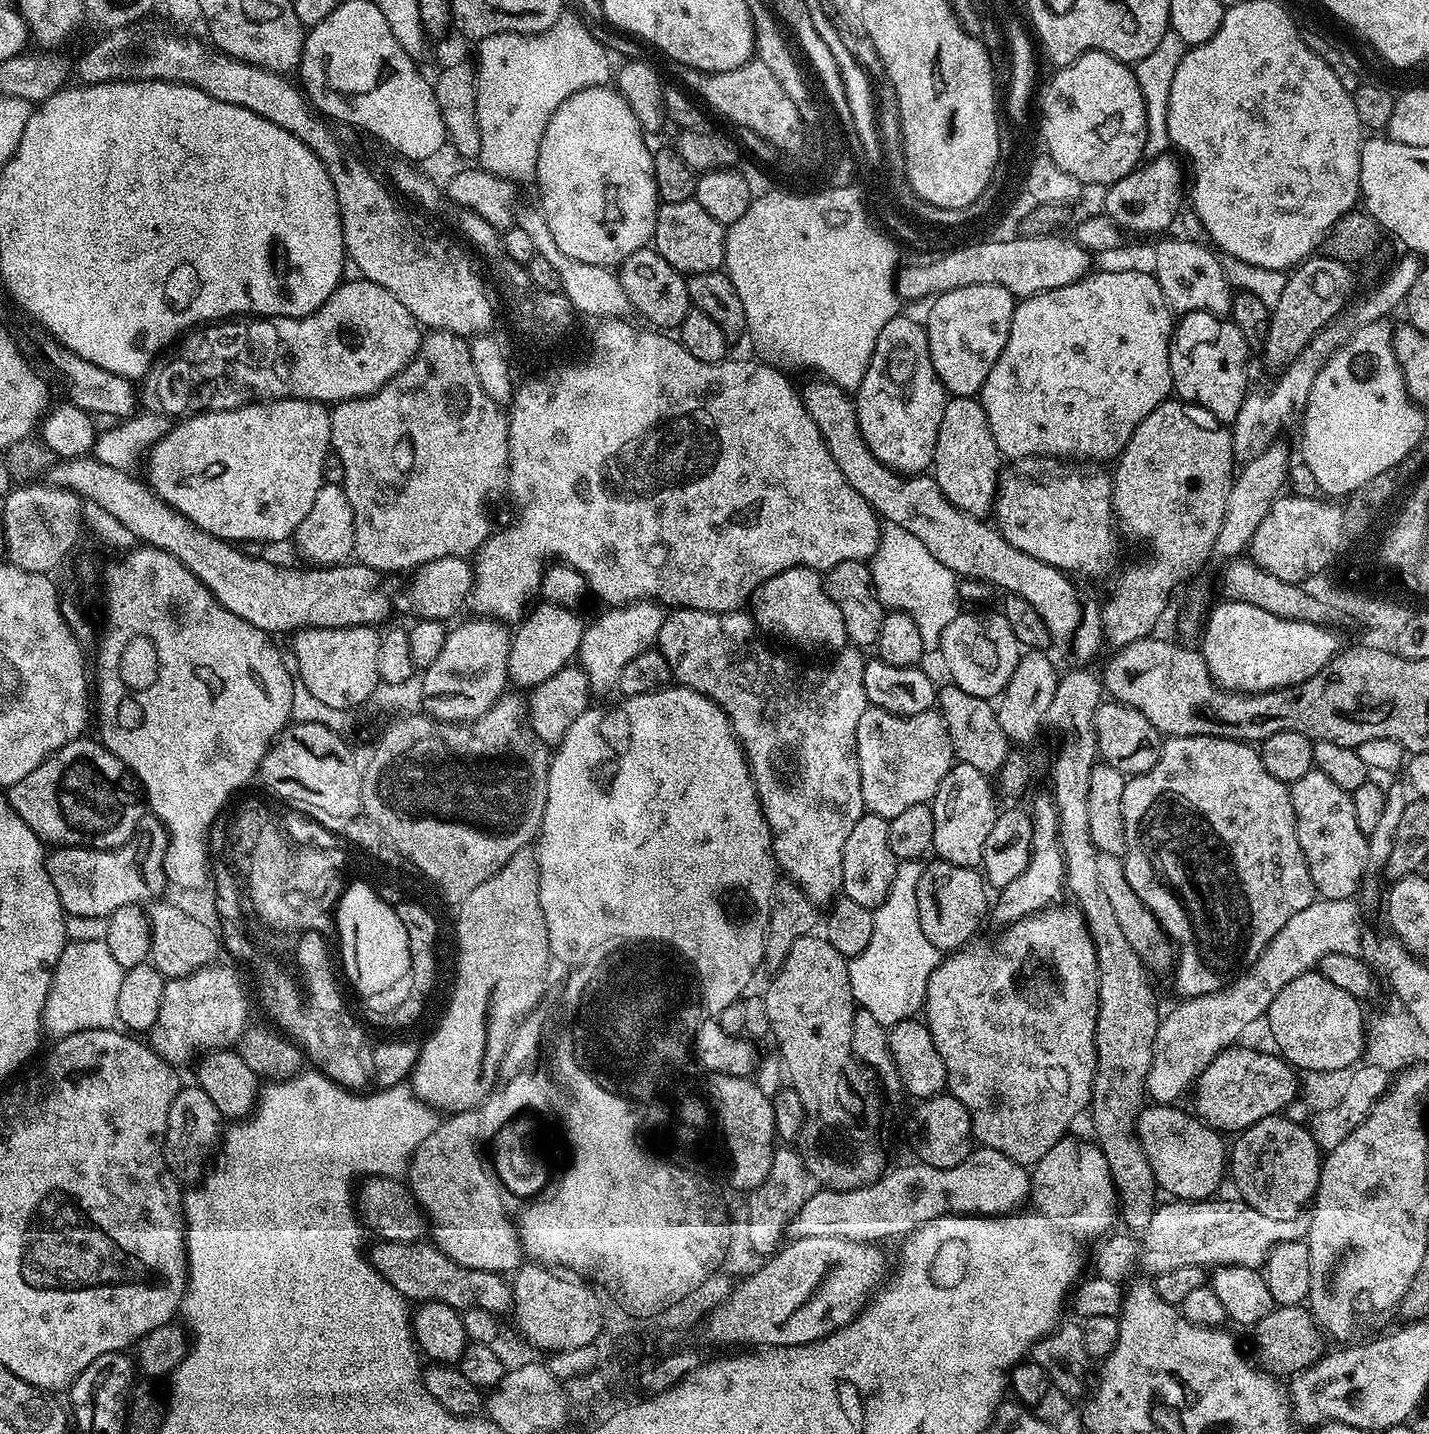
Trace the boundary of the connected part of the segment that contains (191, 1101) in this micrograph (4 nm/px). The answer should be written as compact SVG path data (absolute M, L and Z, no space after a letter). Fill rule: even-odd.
M199 1086L191 1087L181 1087L179 1094L174 1098L168 1111L168 1133L164 1139L164 1159L168 1161L168 1167L184 1182L192 1179L195 1181L201 1175L206 1161L213 1155L222 1136L222 1117L218 1106L214 1106L206 1090Z

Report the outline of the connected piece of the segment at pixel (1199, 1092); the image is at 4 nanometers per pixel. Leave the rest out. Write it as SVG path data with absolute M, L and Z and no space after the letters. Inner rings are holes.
M1233 1046L1217 1054L1194 1085L1195 1115L1221 1134L1239 1134L1259 1119L1283 1113L1284 1107L1296 1096L1296 1086L1298 1090L1297 1069L1287 1060L1276 1054L1267 1056L1264 1052L1240 1047Z

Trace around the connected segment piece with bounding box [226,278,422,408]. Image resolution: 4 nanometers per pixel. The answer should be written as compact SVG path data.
M348 278L341 283L327 302L314 314L295 320L289 316L270 316L267 318L250 318L250 328L258 340L280 342L280 370L278 378L260 378L240 374L240 384L234 388L226 400L231 408L242 408L246 404L271 402L273 400L318 400L325 406L335 406L341 400L357 400L363 396L372 396L386 382L404 369L418 354L422 339L421 325L416 323L410 310L374 282L363 278Z

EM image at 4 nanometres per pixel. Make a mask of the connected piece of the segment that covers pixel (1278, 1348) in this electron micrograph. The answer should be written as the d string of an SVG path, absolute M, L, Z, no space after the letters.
M1301 1305L1273 1308L1270 1314L1266 1314L1266 1318L1262 1318L1262 1322L1258 1322L1251 1329L1251 1332L1252 1348L1256 1351L1255 1363L1277 1378L1291 1378L1303 1372L1326 1352L1324 1333L1320 1331L1316 1319L1307 1307Z

